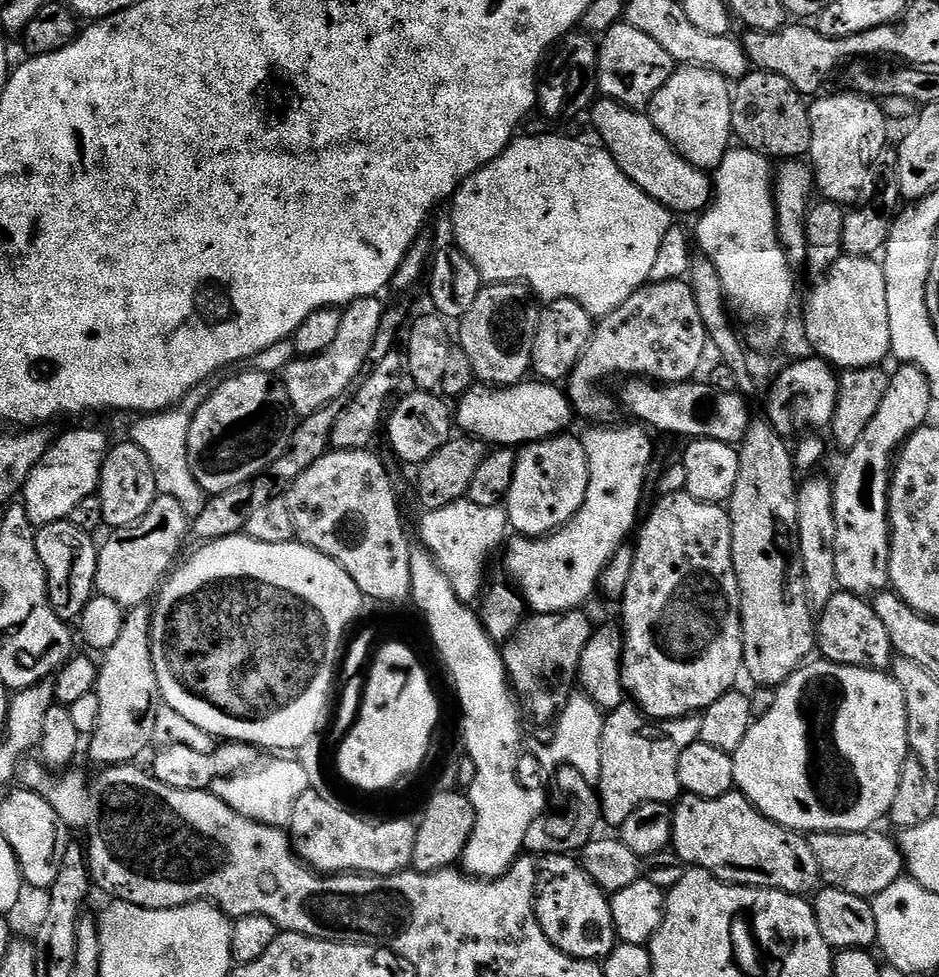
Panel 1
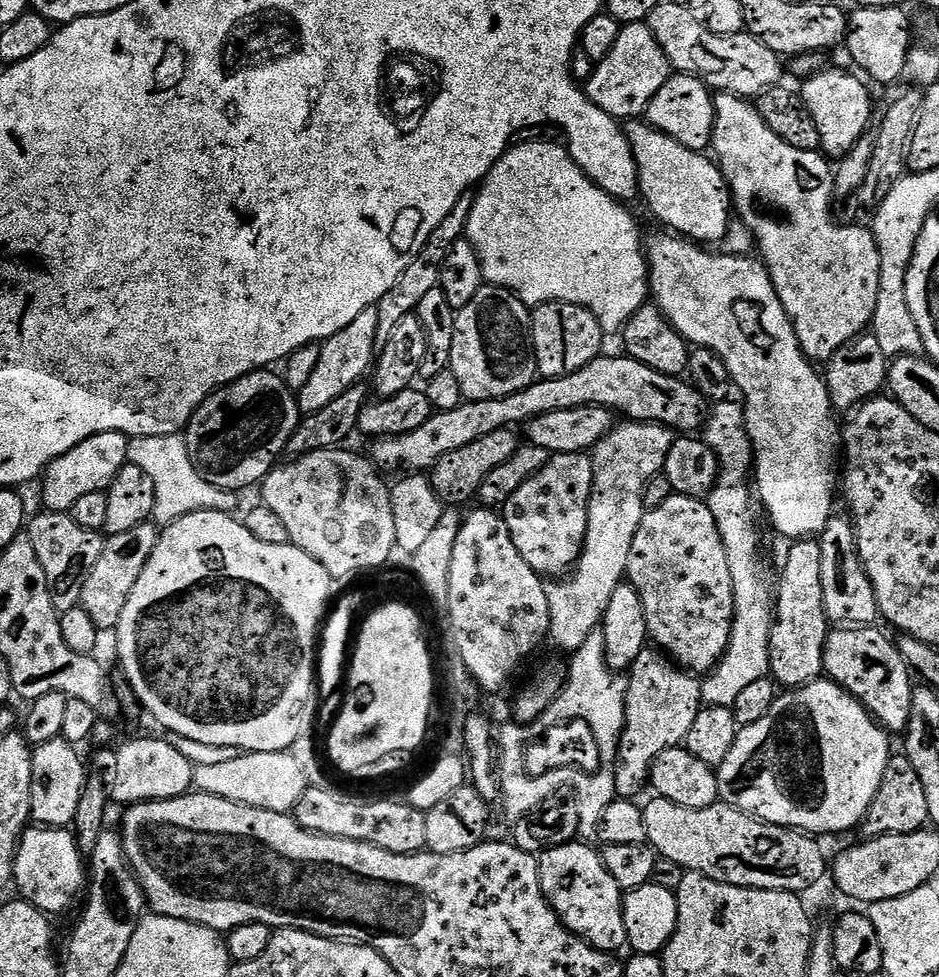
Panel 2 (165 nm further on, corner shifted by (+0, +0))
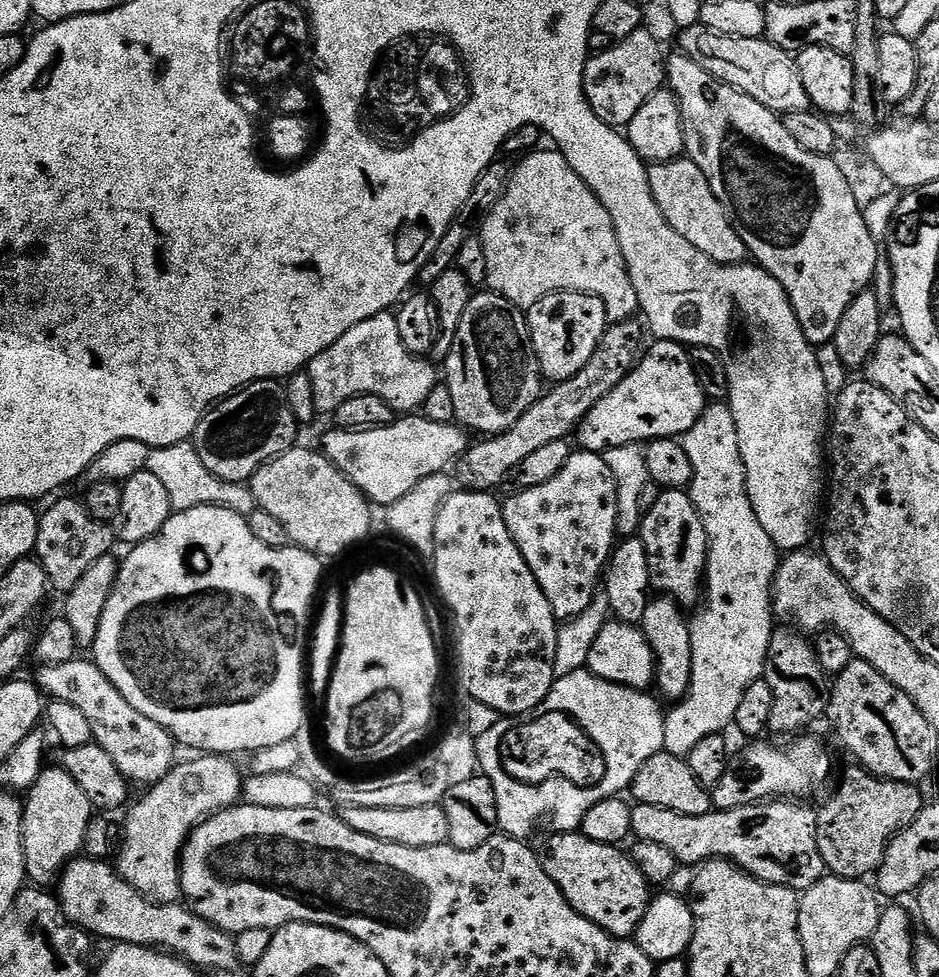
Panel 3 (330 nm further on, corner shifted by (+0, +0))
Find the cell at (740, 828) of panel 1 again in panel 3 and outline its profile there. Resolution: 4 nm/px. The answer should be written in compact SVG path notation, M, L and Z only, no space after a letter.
M777 798L762 804L747 804L729 812L713 810L704 816L683 816L674 810L662 810L662 806L636 804L632 809L632 836L636 840L654 842L666 846L670 854L684 866L699 866L705 860L730 860L744 869L750 876L763 880L766 884L780 884L784 888L803 890L814 886L826 874L822 854L818 850L817 809L807 808L807 803L793 802L788 798Z

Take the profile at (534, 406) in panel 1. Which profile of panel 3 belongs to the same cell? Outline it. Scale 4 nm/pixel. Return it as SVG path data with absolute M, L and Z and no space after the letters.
M656 340L653 345L648 353L645 351L639 357L636 367L626 374L626 378L622 378L622 382L618 382L618 386L614 386L614 390L610 390L610 394L606 394L606 398L602 398L602 402L598 402L586 418L582 418L574 440L583 451L603 454L606 450L614 450L614 446L643 445L653 440L680 438L704 413L706 397L692 365L691 351L675 340Z

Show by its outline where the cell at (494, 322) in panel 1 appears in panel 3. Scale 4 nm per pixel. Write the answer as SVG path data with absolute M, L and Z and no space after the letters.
M480 291L473 295L470 306L466 306L466 314L462 314L462 322L458 322L458 334L448 359L443 361L442 376L454 398L456 423L473 433L480 432L476 434L495 434L514 426L514 422L518 422L518 418L522 418L522 414L526 414L526 410L530 410L530 406L540 399L542 373L532 345L525 309L511 304L507 298L494 291Z

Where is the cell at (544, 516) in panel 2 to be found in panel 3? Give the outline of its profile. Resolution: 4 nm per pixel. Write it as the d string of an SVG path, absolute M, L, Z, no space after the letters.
M573 451L566 466L562 466L562 470L558 470L558 475L550 478L550 482L534 486L534 490L512 494L508 501L503 501L502 507L506 526L522 558L526 558L526 566L530 566L538 586L542 586L542 594L546 594L546 602L550 602L550 610L554 610L557 621L567 622L582 614L594 602L608 567L608 560L612 556L612 549L618 543L618 486L603 455L598 452Z

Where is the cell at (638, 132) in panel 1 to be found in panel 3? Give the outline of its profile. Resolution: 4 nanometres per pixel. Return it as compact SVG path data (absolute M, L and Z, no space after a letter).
M681 158L651 165L648 177L658 210L662 210L666 222L670 222L670 226L690 242L690 246L702 250L706 258L719 264L743 264L749 259L746 242L742 242L728 209L716 197L706 174L693 160Z

